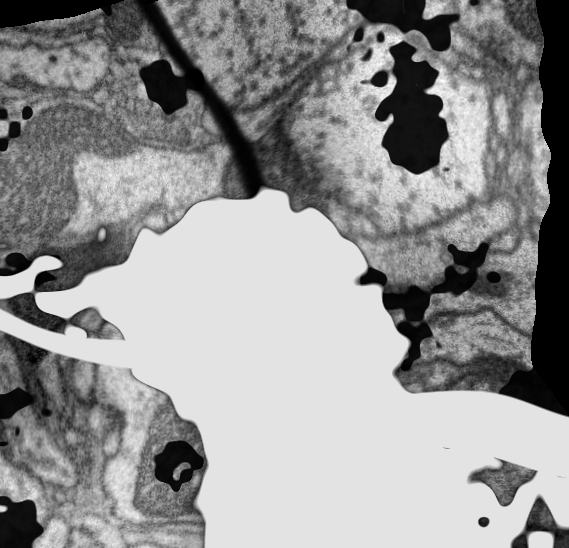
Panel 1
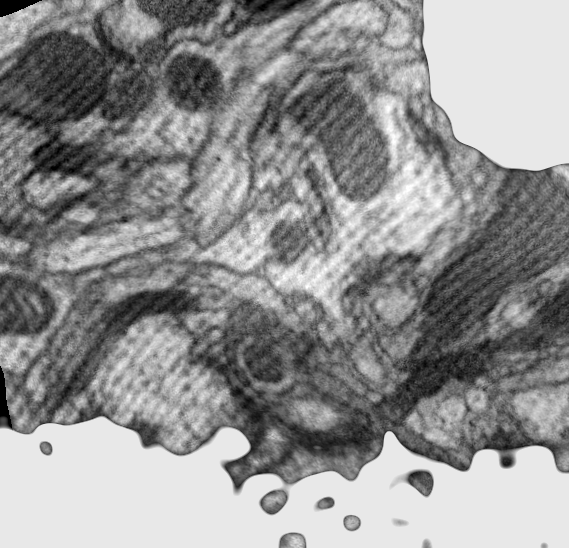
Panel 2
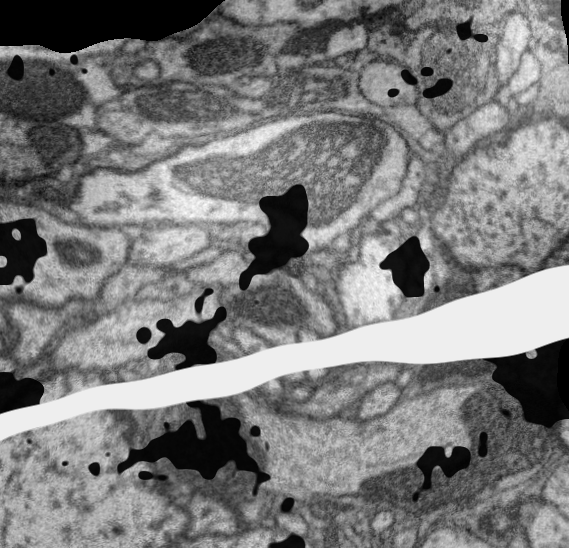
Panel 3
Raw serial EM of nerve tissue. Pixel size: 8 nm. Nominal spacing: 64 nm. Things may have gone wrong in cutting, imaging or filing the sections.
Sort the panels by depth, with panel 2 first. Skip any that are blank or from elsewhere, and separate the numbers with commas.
2, 1, 3

